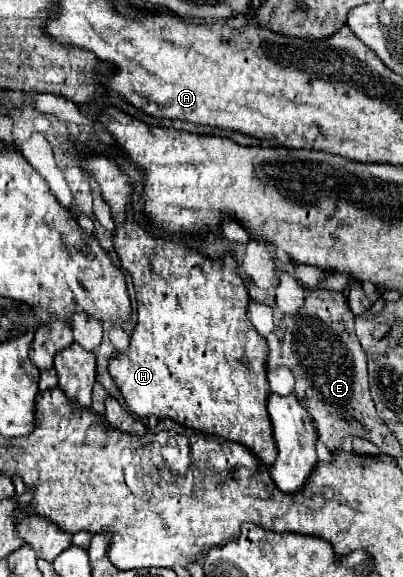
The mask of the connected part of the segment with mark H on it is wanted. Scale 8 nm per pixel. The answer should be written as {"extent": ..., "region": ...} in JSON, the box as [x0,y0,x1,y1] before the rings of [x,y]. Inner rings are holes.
{"extent":[82,155,278,469],"region":[[[94,155],[86,157],[82,167],[100,183],[102,197],[110,205],[112,219],[116,223],[114,249],[122,267],[130,273],[136,289],[138,323],[134,327],[128,353],[116,355],[110,361],[110,375],[116,381],[116,387],[120,389],[130,413],[134,413],[138,419],[172,419],[200,433],[236,441],[256,455],[260,467],[268,469],[278,457],[278,447],[272,439],[272,423],[266,411],[266,399],[270,393],[266,379],[268,343],[258,335],[248,319],[250,295],[238,275],[234,257],[226,255],[222,261],[212,261],[194,249],[152,237],[152,233],[134,221],[130,187],[116,163],[102,155]]]}

